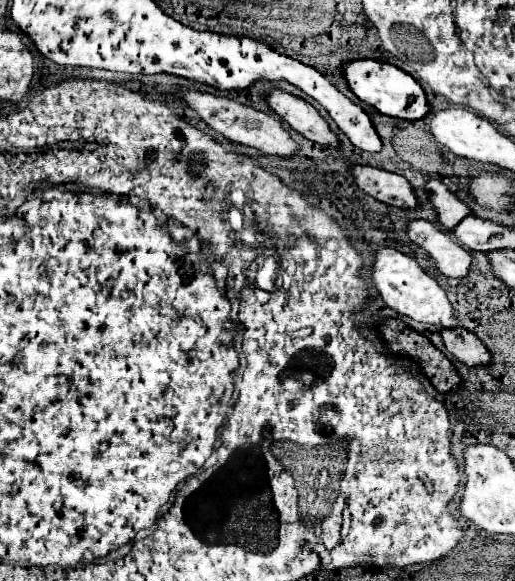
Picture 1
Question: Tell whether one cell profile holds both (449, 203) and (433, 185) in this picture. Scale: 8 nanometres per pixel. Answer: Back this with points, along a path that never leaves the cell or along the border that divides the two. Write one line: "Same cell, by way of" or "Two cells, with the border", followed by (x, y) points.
Same cell, by way of (442, 196)

